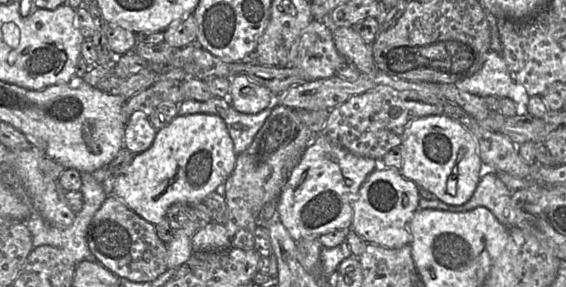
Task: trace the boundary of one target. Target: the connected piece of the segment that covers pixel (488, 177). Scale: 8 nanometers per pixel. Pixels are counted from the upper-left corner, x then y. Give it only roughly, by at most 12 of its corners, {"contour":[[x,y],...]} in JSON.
{"contour":[[486,169],[472,197],[453,206],[429,192],[420,209],[464,212],[488,208],[508,229],[515,227],[512,191]]}

